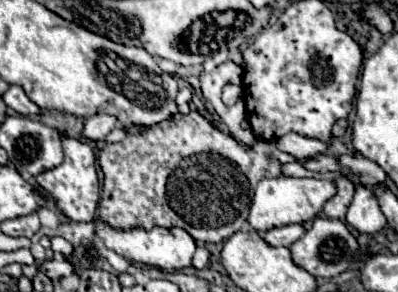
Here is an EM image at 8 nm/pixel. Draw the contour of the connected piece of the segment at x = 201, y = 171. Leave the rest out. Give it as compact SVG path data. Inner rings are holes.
M190 111L188 115L176 115L168 121L156 125L156 129L148 129L144 135L128 135L122 143L106 145L98 155L104 187L102 199L98 207L98 215L102 221L108 221L112 227L130 229L130 227L180 227L192 235L198 243L220 243L232 233L240 231L244 221L248 219L248 203L254 197L256 185L264 177L280 177L282 165L291 163L294 157L276 149L274 143L258 139L254 147L246 147L238 143L232 135L218 131L204 115L198 111Z

